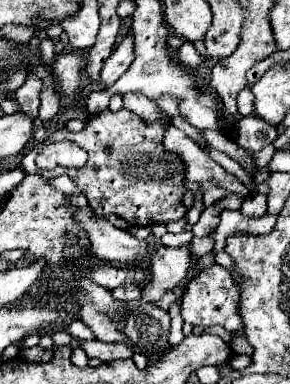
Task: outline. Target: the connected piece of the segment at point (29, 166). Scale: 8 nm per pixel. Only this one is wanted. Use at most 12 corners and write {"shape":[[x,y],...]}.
{"shape":[[45,144],[35,146],[21,162],[21,168],[27,174],[39,172],[35,156]]}

